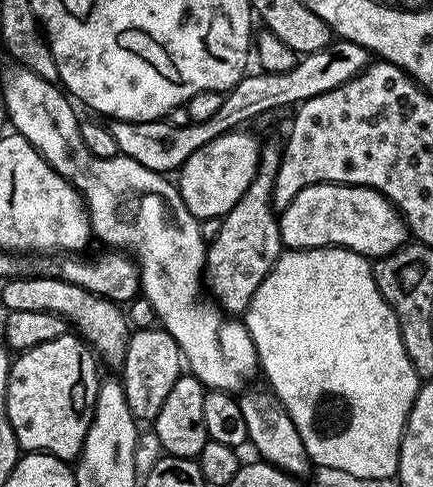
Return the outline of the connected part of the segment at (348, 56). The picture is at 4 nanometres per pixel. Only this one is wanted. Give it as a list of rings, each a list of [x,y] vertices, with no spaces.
[[[336,37],[325,48],[317,48],[317,52],[302,55],[295,61],[293,68],[289,68],[289,72],[244,74],[232,90],[223,94],[221,108],[215,115],[209,116],[209,120],[190,122],[185,128],[177,128],[166,120],[134,122],[117,118],[108,121],[106,126],[113,134],[113,140],[117,140],[117,148],[122,157],[137,160],[137,164],[142,164],[144,168],[167,176],[178,171],[185,160],[189,160],[189,156],[197,152],[197,148],[205,148],[209,140],[217,140],[217,136],[246,127],[246,122],[251,122],[270,110],[279,110],[282,106],[295,108],[300,102],[321,96],[321,92],[333,92],[333,88],[341,88],[341,84],[353,80],[353,76],[360,74],[372,61],[370,50],[366,50],[361,44],[353,44],[353,40]]]

